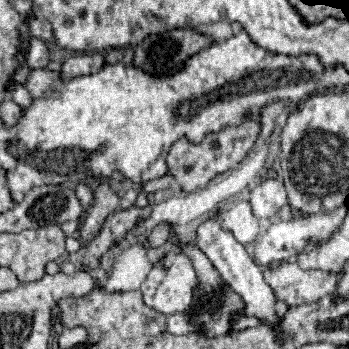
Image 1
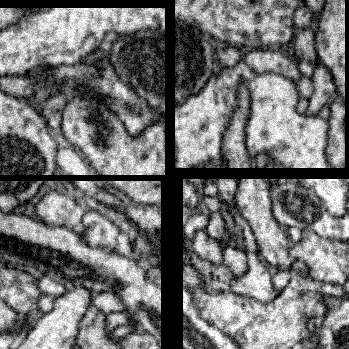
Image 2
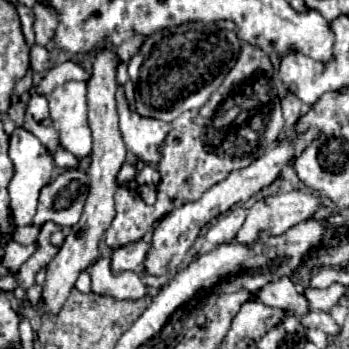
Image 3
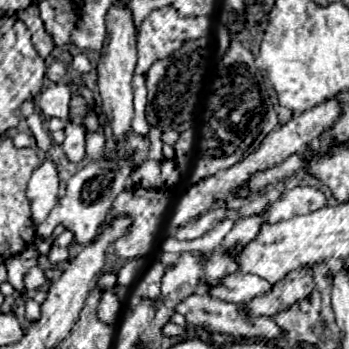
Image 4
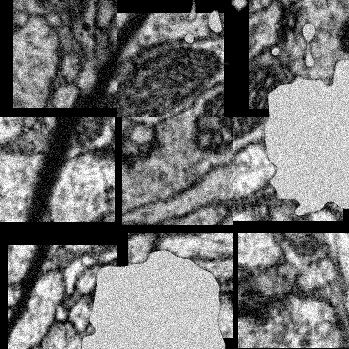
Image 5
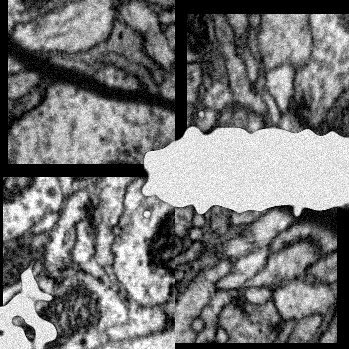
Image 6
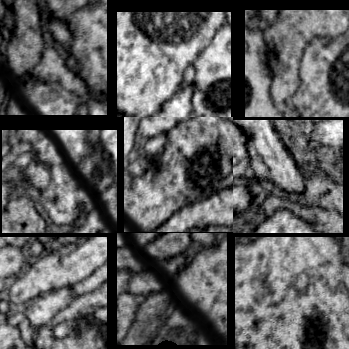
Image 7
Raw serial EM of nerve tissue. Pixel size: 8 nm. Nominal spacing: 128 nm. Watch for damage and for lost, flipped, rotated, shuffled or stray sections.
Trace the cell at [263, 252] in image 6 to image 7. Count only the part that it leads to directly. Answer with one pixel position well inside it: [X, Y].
[47, 306]

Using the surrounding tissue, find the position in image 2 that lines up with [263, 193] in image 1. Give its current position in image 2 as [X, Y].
[71, 199]

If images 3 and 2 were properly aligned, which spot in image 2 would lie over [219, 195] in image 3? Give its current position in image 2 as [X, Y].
[115, 201]

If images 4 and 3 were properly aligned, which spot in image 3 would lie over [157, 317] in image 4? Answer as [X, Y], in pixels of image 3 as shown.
[172, 322]

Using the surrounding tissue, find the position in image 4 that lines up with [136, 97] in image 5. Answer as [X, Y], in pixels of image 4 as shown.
[176, 97]

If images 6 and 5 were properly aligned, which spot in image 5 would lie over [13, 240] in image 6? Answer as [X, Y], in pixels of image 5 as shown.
[167, 58]

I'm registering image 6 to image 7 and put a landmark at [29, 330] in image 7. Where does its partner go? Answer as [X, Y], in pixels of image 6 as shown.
[197, 309]

